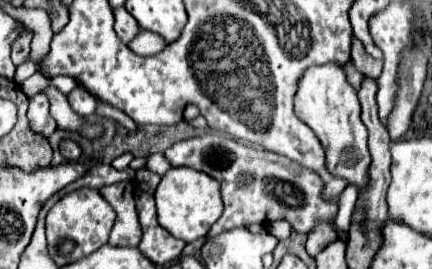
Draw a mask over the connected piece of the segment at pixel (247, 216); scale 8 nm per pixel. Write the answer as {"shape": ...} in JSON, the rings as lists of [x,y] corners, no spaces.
{"shape":[[[202,134],[186,138],[170,146],[164,152],[164,156],[170,160],[172,166],[192,166],[196,170],[204,170],[222,184],[222,200],[226,210],[222,218],[210,228],[208,238],[250,224],[268,224],[274,220],[286,220],[296,232],[302,234],[308,234],[314,226],[322,222],[330,222],[338,238],[348,240],[348,232],[338,230],[334,222],[338,214],[338,202],[326,200],[322,196],[324,182],[312,168],[292,162],[280,154],[256,150],[236,140],[222,138],[220,134]]]}

